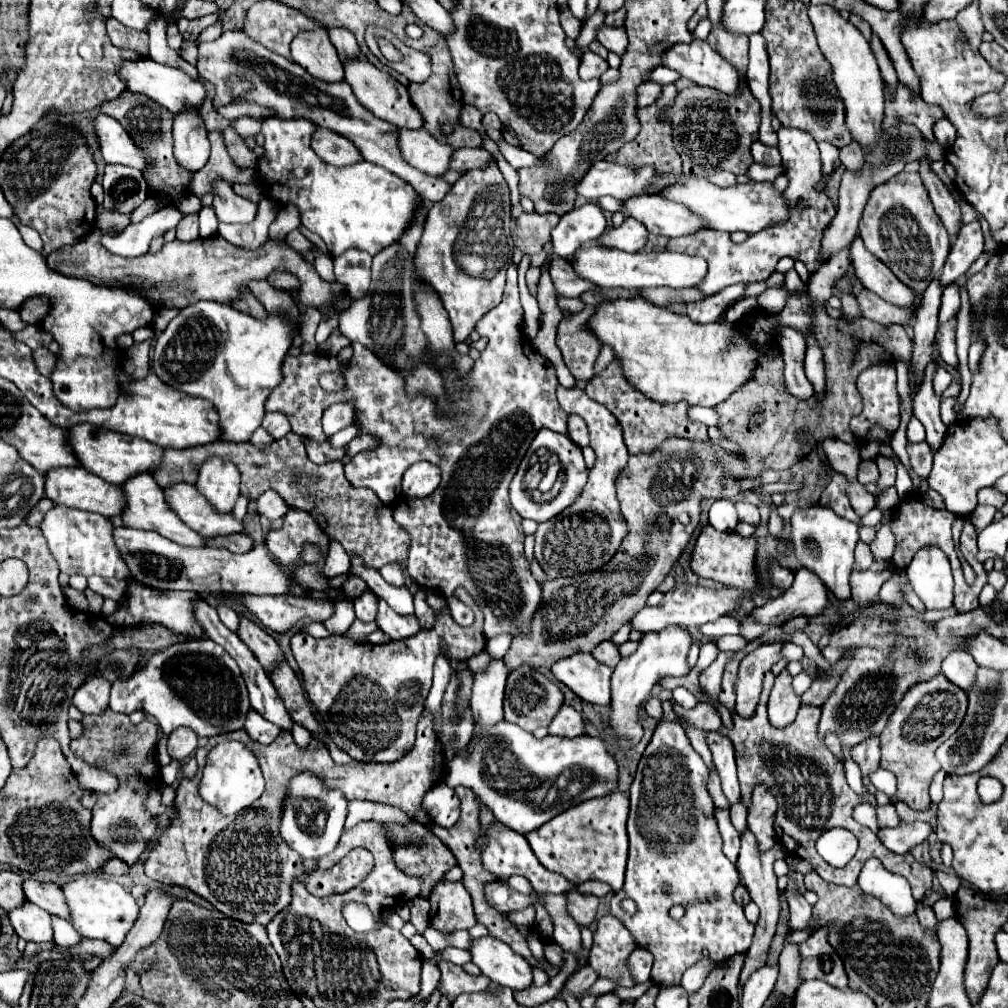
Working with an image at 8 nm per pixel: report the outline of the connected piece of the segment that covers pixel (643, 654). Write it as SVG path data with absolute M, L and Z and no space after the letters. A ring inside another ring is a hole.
M671 626L663 628L661 632L647 632L639 640L639 648L627 656L621 658L621 662L615 666L613 680L611 680L611 724L615 728L615 736L623 744L637 744L643 736L641 724L637 720L637 708L641 702L645 702L651 696L651 688L657 680L667 676L683 678L691 672L687 654L691 648L691 634L685 626Z

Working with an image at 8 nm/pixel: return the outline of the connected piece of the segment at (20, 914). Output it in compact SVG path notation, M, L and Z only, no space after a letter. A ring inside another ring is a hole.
M25 900L19 908L13 908L7 912L9 920L15 928L15 932L33 942L51 942L53 940L53 930L51 930L51 916L43 912L37 904L31 904Z

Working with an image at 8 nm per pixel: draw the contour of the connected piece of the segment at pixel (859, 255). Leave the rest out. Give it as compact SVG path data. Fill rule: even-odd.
M855 236L849 254L855 278L859 278L867 290L873 290L885 300L891 300L891 304L911 304L911 290L865 248L861 236Z

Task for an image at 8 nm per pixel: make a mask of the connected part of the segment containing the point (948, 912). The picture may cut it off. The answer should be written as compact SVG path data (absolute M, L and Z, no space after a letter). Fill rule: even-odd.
M945 896L945 898L941 898L941 900L937 900L933 904L933 910L935 910L935 914L937 914L939 920L951 918L951 916L955 916L955 902L953 902L953 898Z

